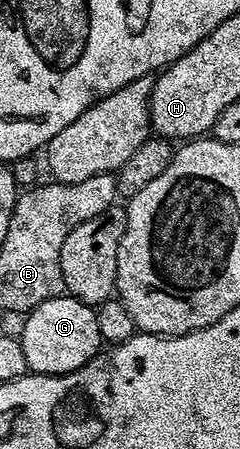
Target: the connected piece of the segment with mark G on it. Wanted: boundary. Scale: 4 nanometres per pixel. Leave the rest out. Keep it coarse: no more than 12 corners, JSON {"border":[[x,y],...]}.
{"border":[[66,293],[26,312],[28,372],[64,375],[104,346],[95,308]]}

